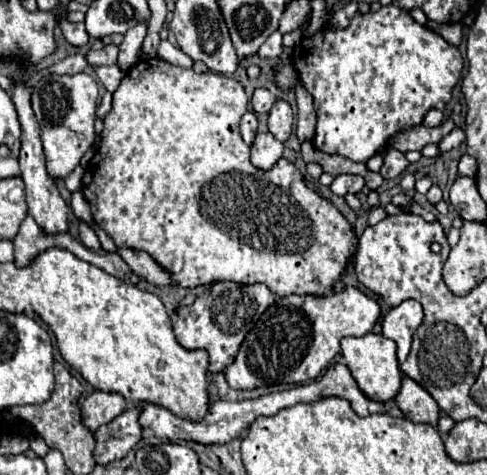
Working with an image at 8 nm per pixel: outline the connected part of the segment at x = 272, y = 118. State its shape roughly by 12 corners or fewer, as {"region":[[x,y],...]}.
{"region":[[279,100],[269,112],[269,132],[285,142],[293,130],[291,106]]}

